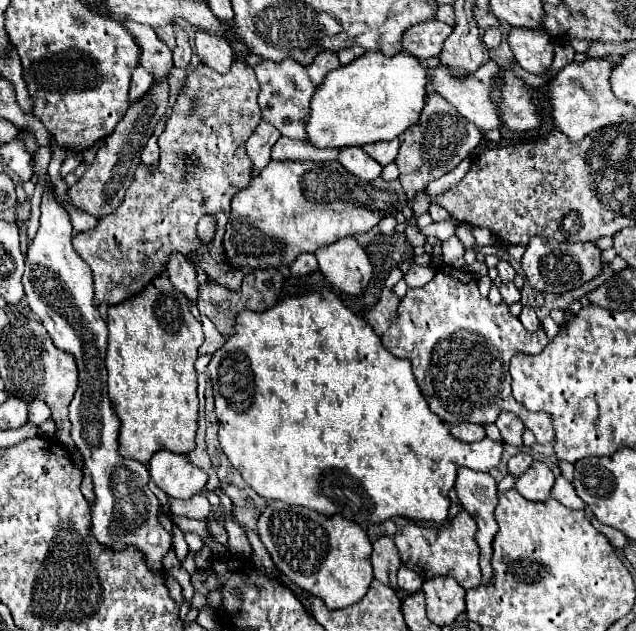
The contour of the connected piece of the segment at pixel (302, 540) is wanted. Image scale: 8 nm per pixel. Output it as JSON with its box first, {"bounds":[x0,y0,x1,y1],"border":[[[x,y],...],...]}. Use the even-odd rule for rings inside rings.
{"bounds":[258,500,374,608],"border":[[[272,500],[258,518],[258,536],[266,546],[266,550],[270,552],[278,570],[290,576],[304,592],[320,598],[328,608],[346,608],[360,602],[366,596],[370,582],[374,578],[370,564],[372,544],[368,540],[368,534],[356,522],[350,522],[340,514],[326,518],[314,510]]]}

